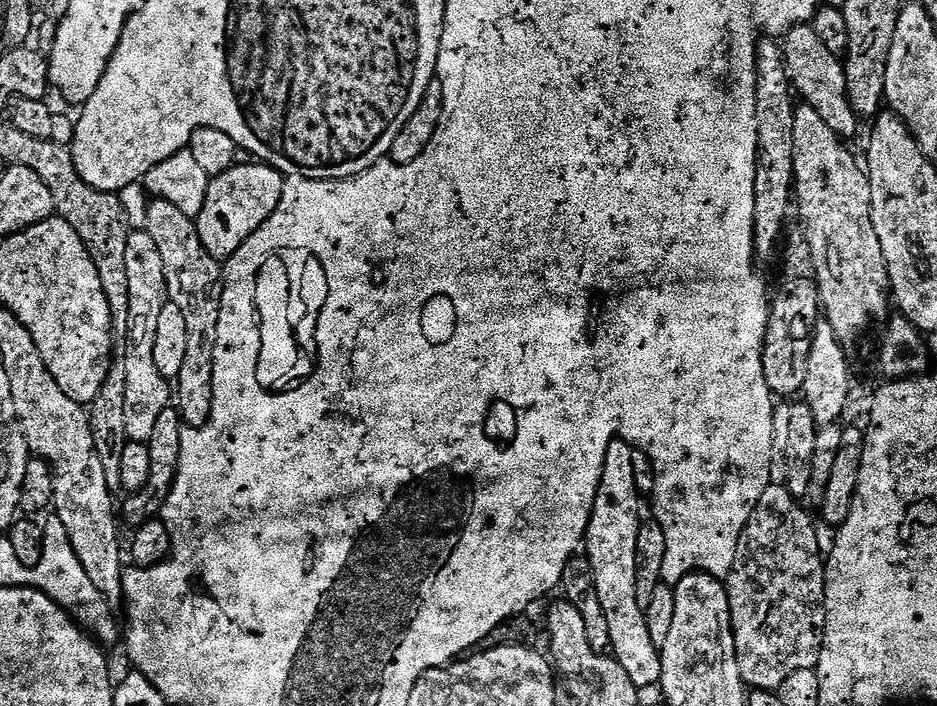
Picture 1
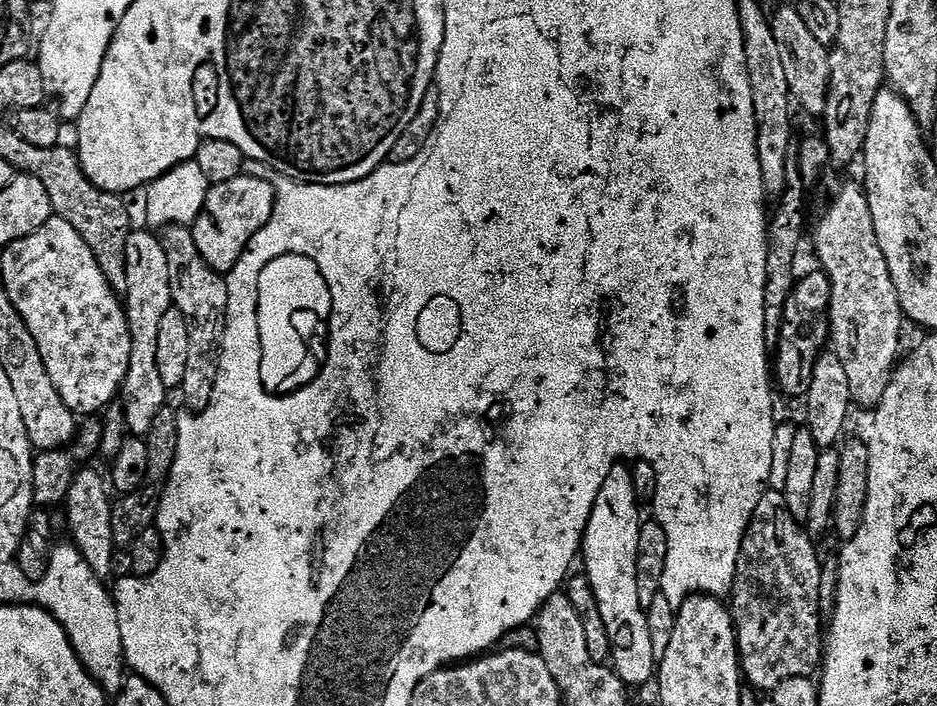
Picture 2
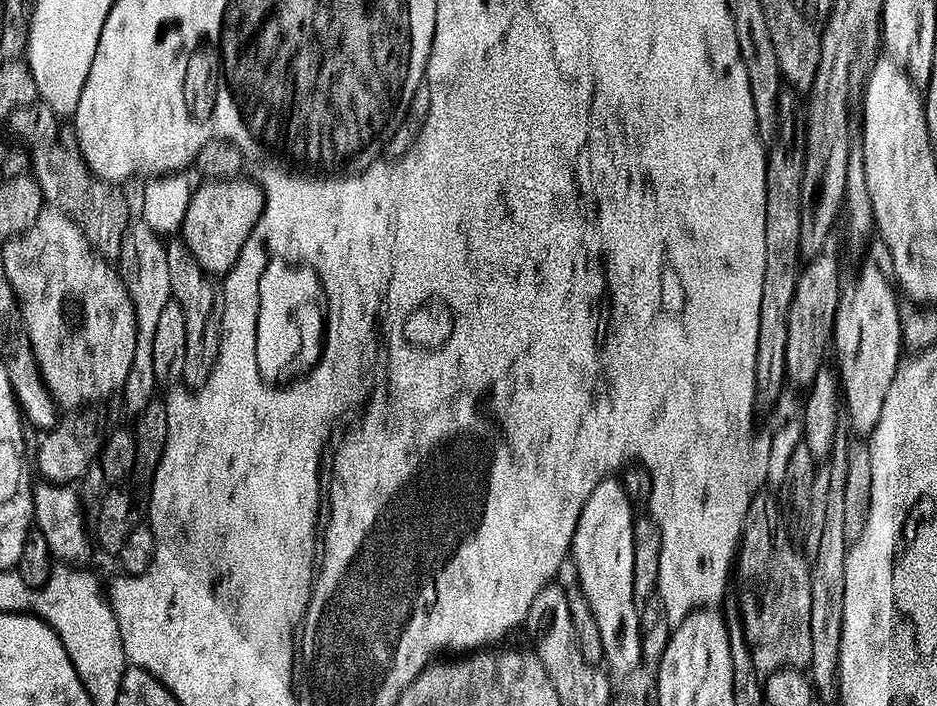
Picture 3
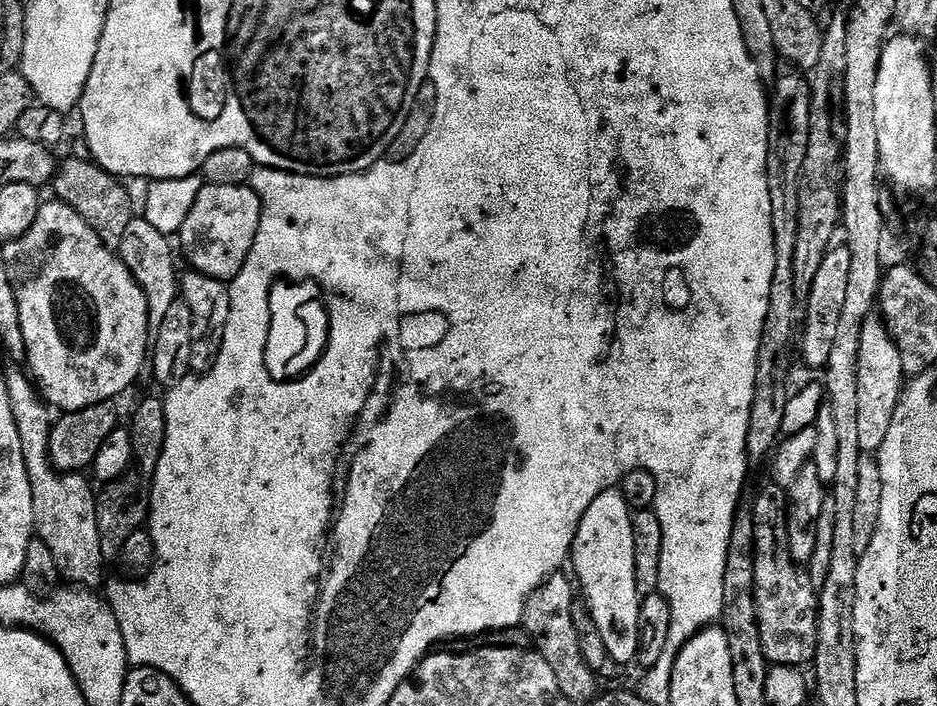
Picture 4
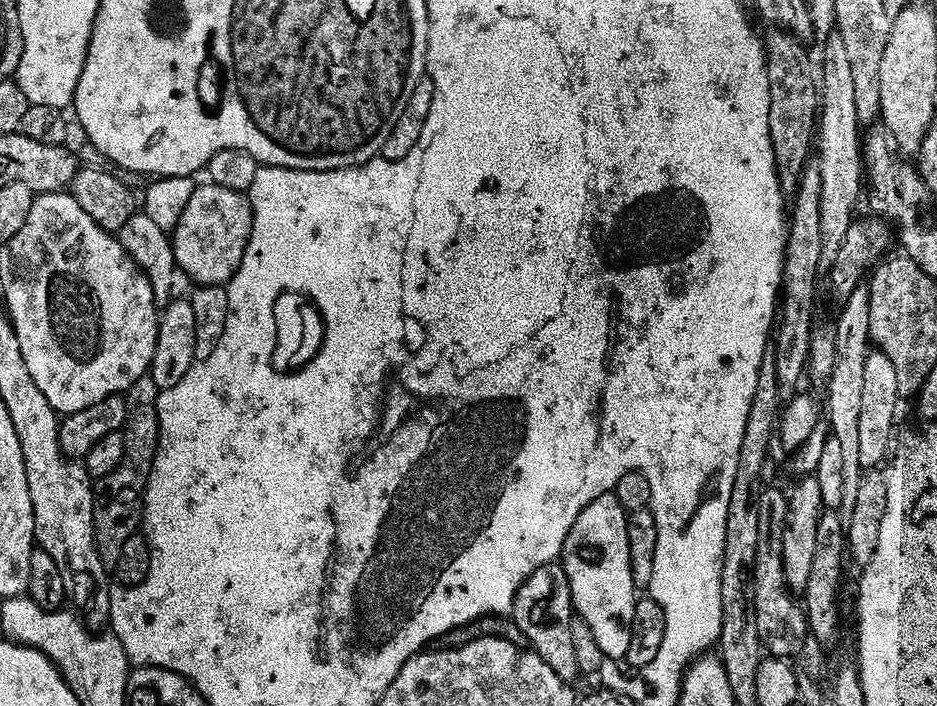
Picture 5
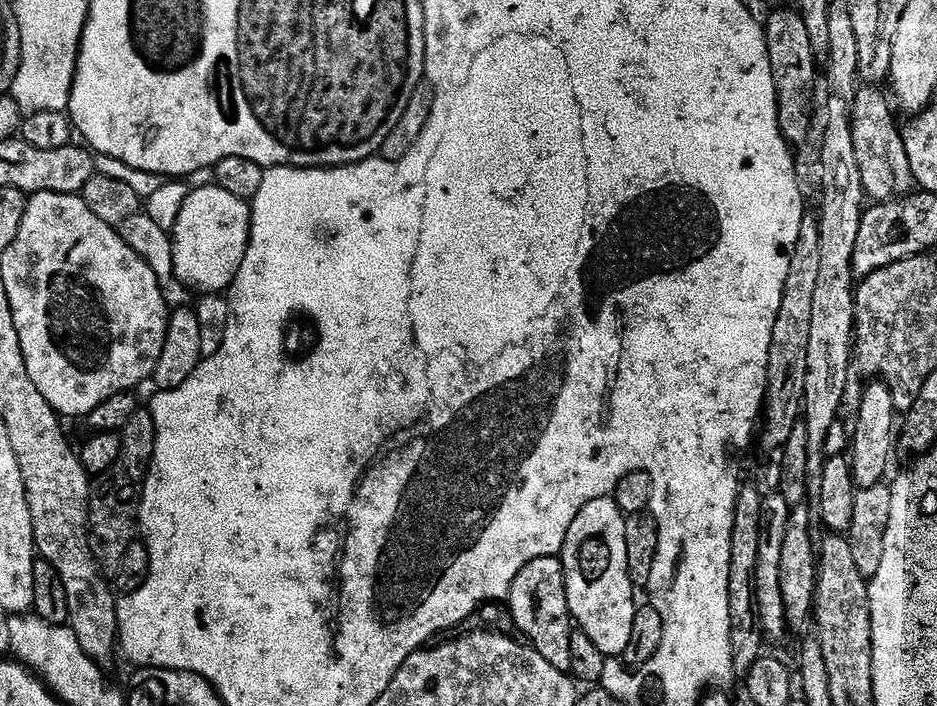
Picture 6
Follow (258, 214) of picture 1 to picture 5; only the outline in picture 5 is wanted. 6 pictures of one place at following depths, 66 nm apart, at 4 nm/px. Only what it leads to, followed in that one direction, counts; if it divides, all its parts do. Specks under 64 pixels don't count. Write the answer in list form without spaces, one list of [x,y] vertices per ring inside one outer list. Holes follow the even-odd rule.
[[[211,182],[194,190],[182,218],[171,237],[176,251],[176,266],[197,285],[206,288],[227,286],[240,268],[248,242],[252,238],[252,202],[241,193],[231,192]]]

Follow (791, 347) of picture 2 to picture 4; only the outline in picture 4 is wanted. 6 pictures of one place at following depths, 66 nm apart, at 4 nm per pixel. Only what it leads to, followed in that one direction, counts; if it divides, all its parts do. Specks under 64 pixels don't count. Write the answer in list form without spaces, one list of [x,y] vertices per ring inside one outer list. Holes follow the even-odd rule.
[[[833,247],[822,258],[822,266],[818,266],[818,274],[814,274],[814,282],[810,286],[806,299],[802,304],[802,314],[804,310],[804,329],[799,329],[798,344],[800,340],[800,356],[804,359],[804,364],[808,368],[823,370],[830,362],[830,350],[834,350],[834,338],[838,338],[838,322],[842,318],[842,306],[846,306],[846,286],[850,272],[850,254],[847,247]]]

